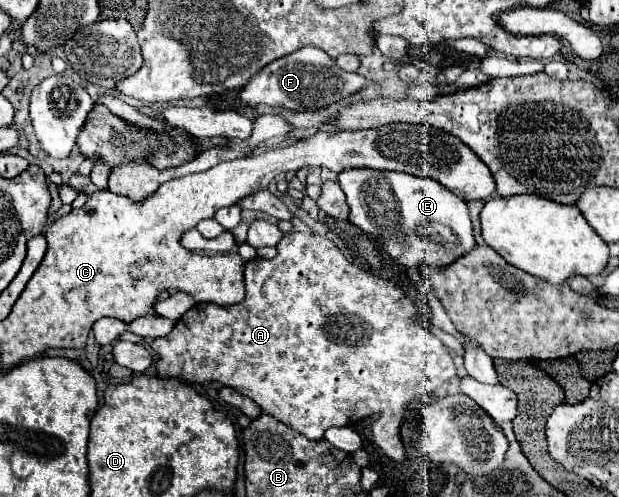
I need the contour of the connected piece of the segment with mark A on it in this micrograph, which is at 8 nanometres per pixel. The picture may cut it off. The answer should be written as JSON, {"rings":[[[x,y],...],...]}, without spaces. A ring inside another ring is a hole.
{"rings":[[[296,231],[286,233],[284,239],[278,243],[278,255],[274,259],[252,259],[252,261],[246,263],[244,273],[246,273],[246,297],[240,303],[230,305],[230,307],[214,305],[214,303],[196,303],[190,311],[186,311],[186,315],[182,315],[176,321],[170,335],[158,337],[158,339],[152,341],[150,347],[158,355],[158,361],[156,361],[158,375],[160,377],[186,379],[188,383],[218,381],[218,383],[222,383],[226,387],[232,387],[238,393],[250,397],[256,405],[260,405],[262,411],[266,411],[266,413],[274,415],[276,419],[288,423],[290,427],[294,427],[296,431],[306,435],[308,439],[322,439],[324,431],[330,429],[330,427],[350,425],[358,419],[376,415],[376,421],[374,421],[374,427],[372,427],[372,435],[376,445],[392,461],[402,461],[404,459],[404,445],[402,445],[402,439],[400,439],[400,423],[402,423],[404,407],[412,399],[416,399],[418,395],[432,393],[434,389],[442,387],[446,381],[450,381],[456,375],[452,355],[442,345],[442,341],[438,337],[434,337],[430,331],[426,331],[418,321],[414,321],[418,311],[412,305],[412,301],[404,295],[404,291],[396,283],[392,283],[388,279],[382,279],[382,277],[378,277],[370,271],[364,271],[364,269],[348,263],[330,239],[326,239],[322,235],[314,235],[314,233],[296,233]]]}

